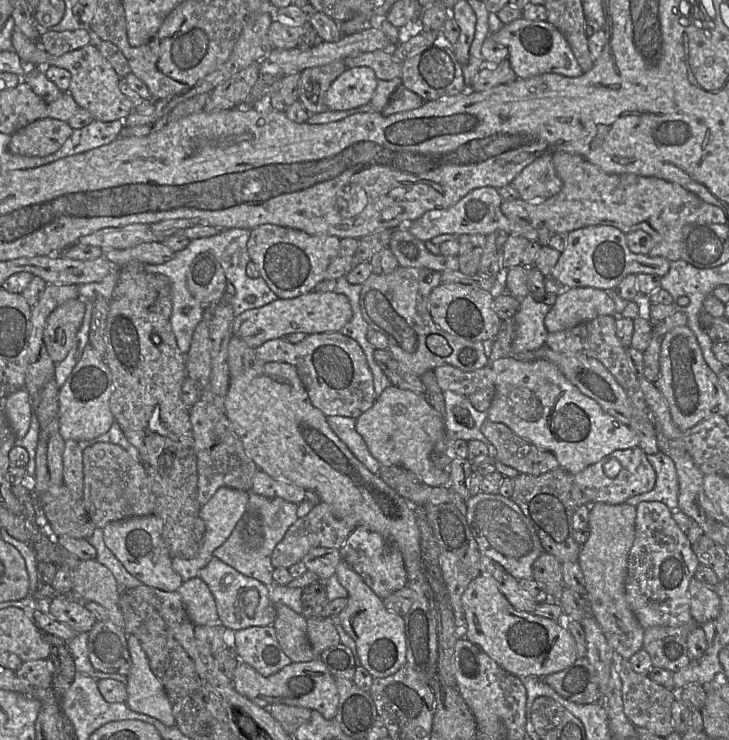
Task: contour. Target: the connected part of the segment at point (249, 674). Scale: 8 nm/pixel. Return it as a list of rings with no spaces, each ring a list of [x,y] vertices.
[[[315,658],[308,662],[291,662],[271,676],[263,676],[246,662],[239,660],[232,677],[236,691],[255,704],[268,707],[271,704],[287,704],[314,709],[327,720],[335,718],[339,694],[335,677],[325,664]]]

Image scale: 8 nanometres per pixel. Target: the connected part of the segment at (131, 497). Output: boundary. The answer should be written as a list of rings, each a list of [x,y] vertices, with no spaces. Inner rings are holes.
[[[97,442],[82,451],[83,503],[95,527],[103,528],[113,521],[154,513],[154,497],[142,463],[131,457],[122,447]]]

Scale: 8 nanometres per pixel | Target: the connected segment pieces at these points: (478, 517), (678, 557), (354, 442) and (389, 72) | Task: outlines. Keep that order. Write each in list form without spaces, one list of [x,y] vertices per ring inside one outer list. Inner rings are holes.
[[[479,492],[466,501],[466,520],[480,554],[498,562],[516,580],[533,578],[533,563],[544,552],[534,527],[510,498]]]
[[[644,501],[636,506],[635,538],[628,555],[625,596],[631,611],[645,629],[694,623],[688,588],[700,562],[672,514],[658,501]]]
[[[329,416],[326,420],[336,436],[351,453],[373,474],[380,470],[379,462],[369,452],[365,441],[355,430],[355,419],[342,416]]]
[[[375,50],[354,55],[343,60],[347,69],[356,67],[371,68],[378,80],[401,78],[402,62],[394,59],[391,50]]]

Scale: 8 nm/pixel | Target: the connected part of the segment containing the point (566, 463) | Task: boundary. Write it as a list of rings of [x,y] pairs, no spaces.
[[[499,358],[490,367],[495,374],[495,394],[487,420],[503,423],[538,449],[551,452],[560,467],[572,475],[616,450],[639,446],[639,438],[629,425],[603,411],[595,400],[569,382],[554,363]]]

